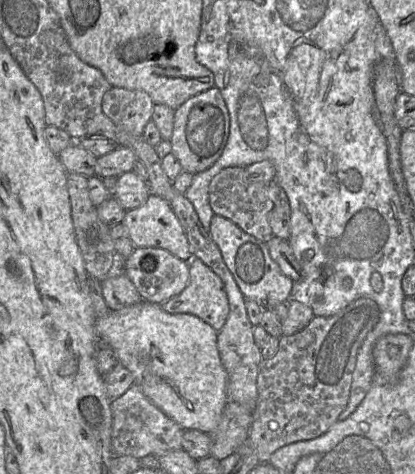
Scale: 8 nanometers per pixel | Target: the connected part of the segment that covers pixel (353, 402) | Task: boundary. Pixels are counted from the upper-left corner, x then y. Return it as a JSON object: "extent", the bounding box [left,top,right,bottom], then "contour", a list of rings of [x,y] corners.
{"extent":[338,338,376,421],"contour":[[[366,338],[364,344],[358,351],[349,400],[346,408],[338,417],[340,421],[347,419],[356,410],[370,390],[375,374],[373,359],[373,348],[376,344],[375,340],[374,338]]]}

